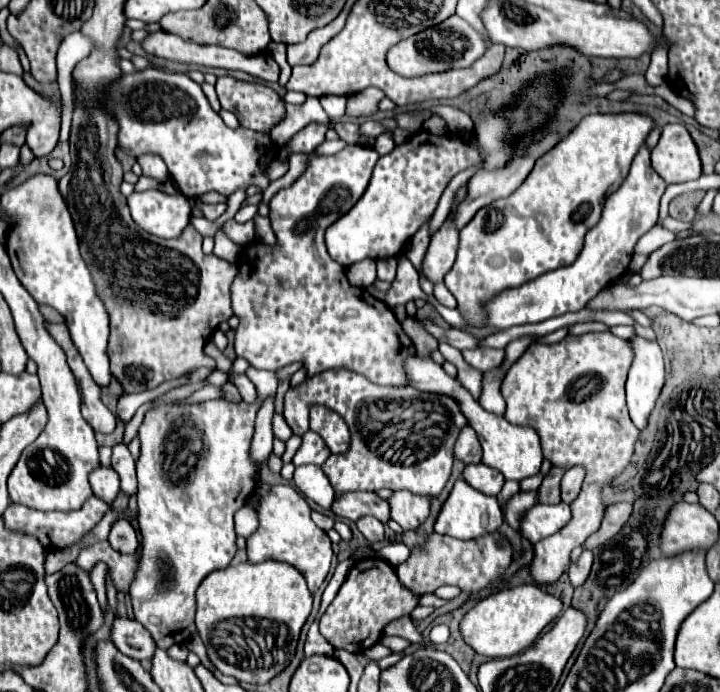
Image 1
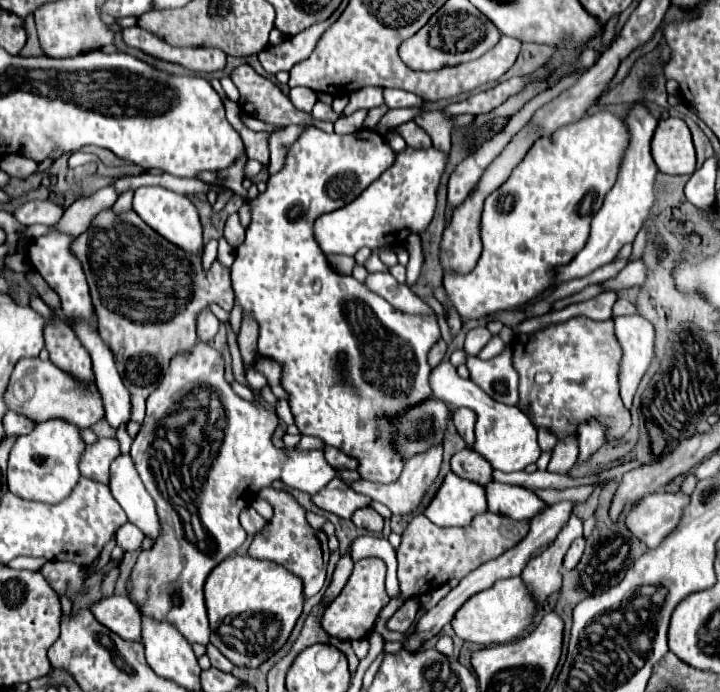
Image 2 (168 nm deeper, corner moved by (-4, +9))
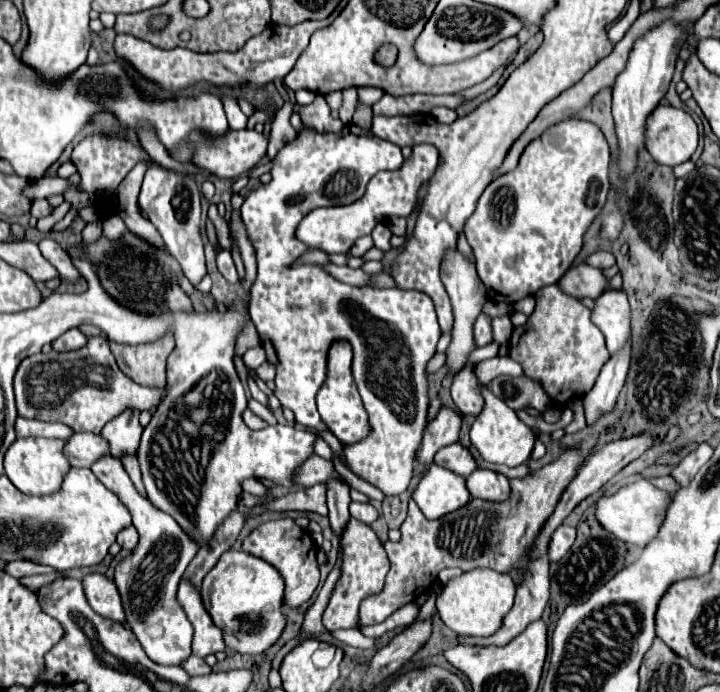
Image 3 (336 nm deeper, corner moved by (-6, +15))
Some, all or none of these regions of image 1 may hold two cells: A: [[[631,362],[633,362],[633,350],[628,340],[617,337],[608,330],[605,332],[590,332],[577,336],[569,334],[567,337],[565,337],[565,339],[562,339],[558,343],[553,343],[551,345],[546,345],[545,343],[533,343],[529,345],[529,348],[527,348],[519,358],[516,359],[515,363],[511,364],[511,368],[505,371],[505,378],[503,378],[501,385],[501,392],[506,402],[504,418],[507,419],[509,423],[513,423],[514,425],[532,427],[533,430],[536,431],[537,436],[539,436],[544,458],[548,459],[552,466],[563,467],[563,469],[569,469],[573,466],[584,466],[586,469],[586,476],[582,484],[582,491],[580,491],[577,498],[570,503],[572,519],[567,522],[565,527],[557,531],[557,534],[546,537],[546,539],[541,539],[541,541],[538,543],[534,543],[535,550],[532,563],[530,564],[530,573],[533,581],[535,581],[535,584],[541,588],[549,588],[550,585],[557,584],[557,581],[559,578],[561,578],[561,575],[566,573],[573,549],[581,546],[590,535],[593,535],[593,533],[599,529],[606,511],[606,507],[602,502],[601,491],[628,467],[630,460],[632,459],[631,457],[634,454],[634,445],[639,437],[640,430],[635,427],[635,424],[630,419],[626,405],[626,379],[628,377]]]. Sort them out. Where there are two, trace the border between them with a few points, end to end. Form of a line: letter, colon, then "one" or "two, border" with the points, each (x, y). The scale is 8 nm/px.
A: one

